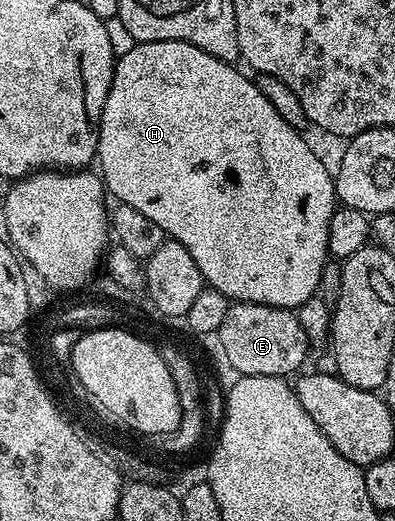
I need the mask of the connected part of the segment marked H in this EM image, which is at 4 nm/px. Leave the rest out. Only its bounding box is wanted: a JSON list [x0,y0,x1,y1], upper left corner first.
[96,41,336,309]

